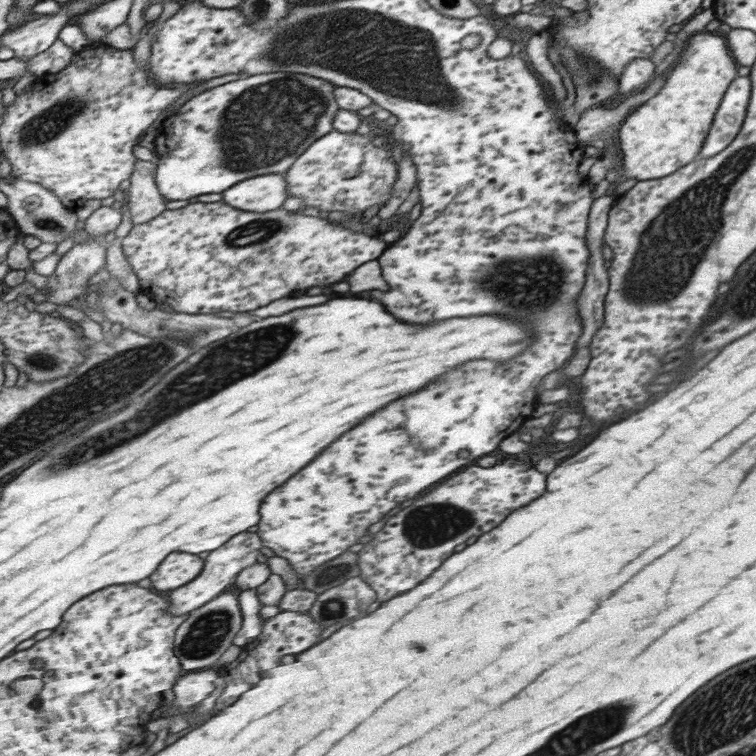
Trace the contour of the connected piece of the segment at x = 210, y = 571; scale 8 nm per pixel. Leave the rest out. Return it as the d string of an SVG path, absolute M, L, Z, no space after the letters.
M253 532L237 534L237 538L231 538L229 544L225 544L221 550L215 550L213 554L209 554L209 558L205 558L205 572L202 572L189 586L181 586L181 590L171 592L169 614L181 614L183 616L207 605L215 597L223 596L222 592L225 592L231 584L235 584L241 572L244 572L249 566L257 564L263 546L265 546L263 540Z

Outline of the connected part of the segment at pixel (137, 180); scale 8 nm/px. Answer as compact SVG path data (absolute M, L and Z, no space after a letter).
M138 160L127 189L132 224L145 224L167 210L167 200L157 186L158 163Z

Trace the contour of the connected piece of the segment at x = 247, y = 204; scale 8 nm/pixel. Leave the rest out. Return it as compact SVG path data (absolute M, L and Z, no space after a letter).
M263 174L248 178L222 194L222 200L247 212L273 212L279 210L289 194L289 182L284 174Z

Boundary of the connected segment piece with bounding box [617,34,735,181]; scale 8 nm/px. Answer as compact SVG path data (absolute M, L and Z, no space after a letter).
M711 34L691 36L685 52L680 52L670 68L673 72L661 90L631 112L619 126L617 140L623 154L620 165L623 178L658 179L689 164L705 140L719 100L735 78L735 64L729 58L725 42Z

